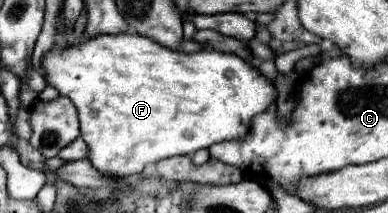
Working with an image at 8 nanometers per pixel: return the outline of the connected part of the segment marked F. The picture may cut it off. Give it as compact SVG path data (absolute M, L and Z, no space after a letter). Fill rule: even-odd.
M118 33L118 35L96 35L96 37L88 37L88 39L82 39L78 45L66 45L66 47L54 47L50 49L44 57L42 57L42 71L44 71L44 79L46 79L46 85L58 89L60 95L68 97L76 111L78 111L78 117L80 117L80 129L82 129L82 139L86 141L88 145L88 161L92 163L92 167L102 173L104 177L114 177L114 179L126 179L126 177L134 177L134 175L140 175L146 165L154 165L162 159L168 159L168 157L176 157L176 155L190 155L198 149L208 149L210 145L214 143L220 143L220 141L228 141L228 139L240 139L244 137L244 131L248 131L250 127L250 119L256 115L256 113L262 113L264 109L268 109L274 99L276 99L276 89L270 85L270 81L266 77L262 77L258 73L256 67L248 65L248 61L232 55L232 53L218 53L218 51L212 51L212 49L204 49L204 51L198 51L198 53L178 53L178 51L168 51L164 49L162 45L156 45L152 43L148 37L142 37L142 35L136 35L136 33Z

